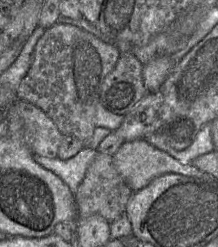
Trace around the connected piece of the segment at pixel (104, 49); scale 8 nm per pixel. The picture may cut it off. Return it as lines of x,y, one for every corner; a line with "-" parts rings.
55,23
45,29
37,41
31,66
16,89
17,99
34,104
52,119
63,136
79,139
88,146
95,129
96,105
100,101
101,87
105,77
112,71
120,56
119,48
102,40
93,33
68,23

